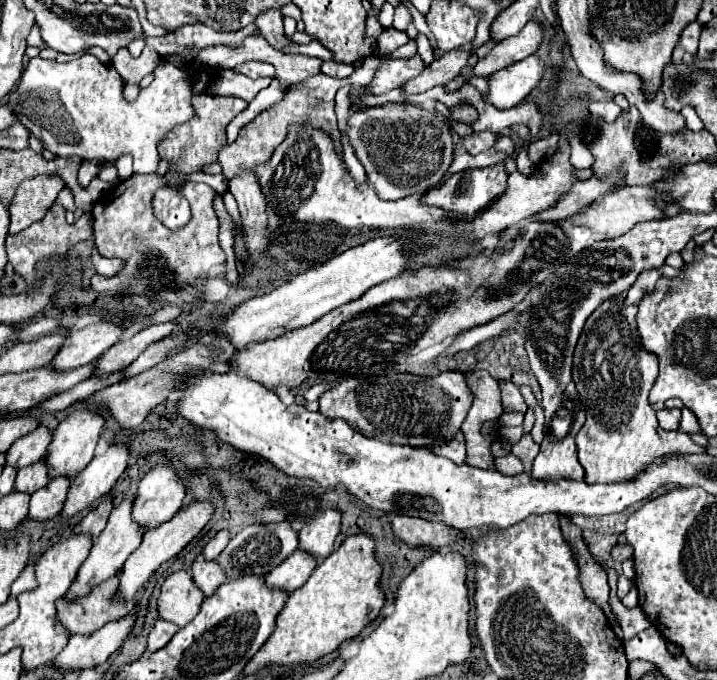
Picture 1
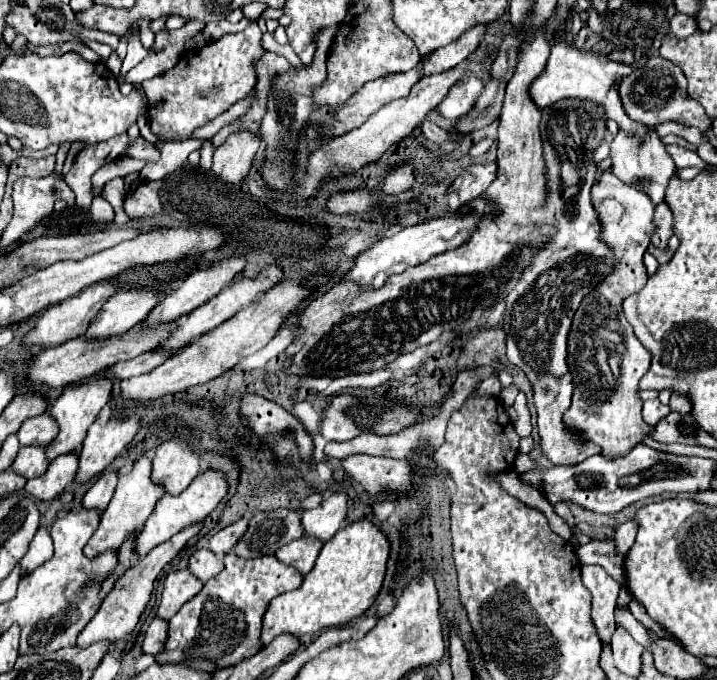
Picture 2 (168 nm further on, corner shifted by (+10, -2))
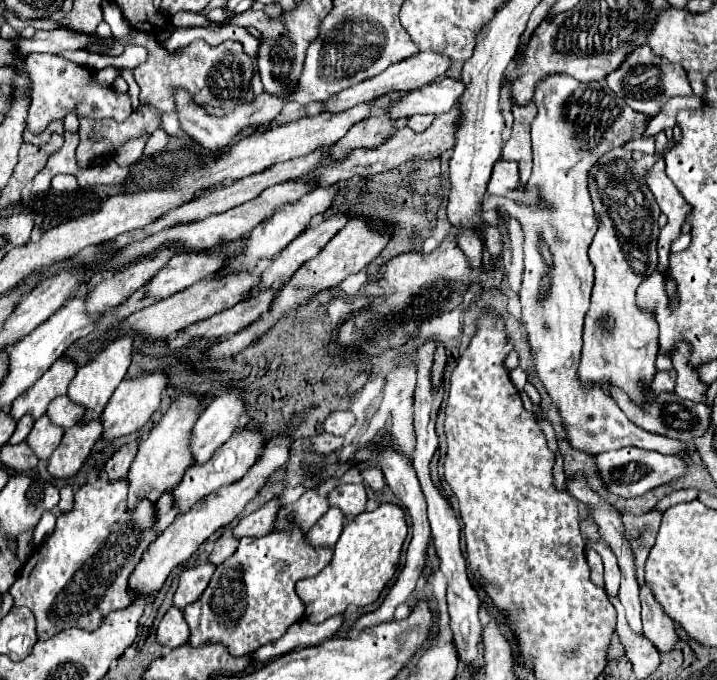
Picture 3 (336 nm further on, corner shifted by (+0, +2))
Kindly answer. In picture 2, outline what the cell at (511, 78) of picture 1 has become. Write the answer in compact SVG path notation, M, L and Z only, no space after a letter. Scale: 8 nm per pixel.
M481 77L459 79L449 89L445 99L435 107L435 111L445 119L457 119L459 115L465 115L475 105L475 99L481 93L481 89L483 89Z

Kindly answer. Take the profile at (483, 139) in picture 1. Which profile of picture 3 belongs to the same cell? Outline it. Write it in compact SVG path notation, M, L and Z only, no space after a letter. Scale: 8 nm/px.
M413 115L413 117L409 117L407 127L415 129L415 131L425 131L433 119L435 119L433 115Z

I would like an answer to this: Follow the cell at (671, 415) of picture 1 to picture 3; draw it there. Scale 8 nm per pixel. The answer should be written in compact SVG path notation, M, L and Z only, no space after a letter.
M669 371L669 373L657 373L653 383L651 383L651 389L653 393L667 393L667 391L673 391L675 389L675 371Z

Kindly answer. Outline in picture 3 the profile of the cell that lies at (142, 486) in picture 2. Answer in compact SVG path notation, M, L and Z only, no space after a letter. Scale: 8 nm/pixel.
M191 395L179 397L161 417L161 421L151 429L149 437L141 441L137 457L129 469L129 499L127 499L129 511L135 511L135 507L143 499L157 503L163 493L173 491L181 483L185 471L191 467L191 453L187 451L187 435L191 433L191 427L199 417L197 407L199 407L199 399Z

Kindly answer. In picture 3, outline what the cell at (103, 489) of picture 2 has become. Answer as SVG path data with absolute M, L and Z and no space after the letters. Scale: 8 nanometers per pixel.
M131 441L129 445L123 445L121 449L117 449L113 453L113 457L105 463L105 473L111 481L121 481L121 479L127 479L127 471L135 459L135 453L137 453L137 445L139 441Z

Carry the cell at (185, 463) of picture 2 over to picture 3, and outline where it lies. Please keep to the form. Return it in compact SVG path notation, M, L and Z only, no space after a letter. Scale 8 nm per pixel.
M221 393L213 399L213 403L199 415L189 437L189 449L195 465L207 463L211 455L231 437L243 411L243 399L237 393Z

